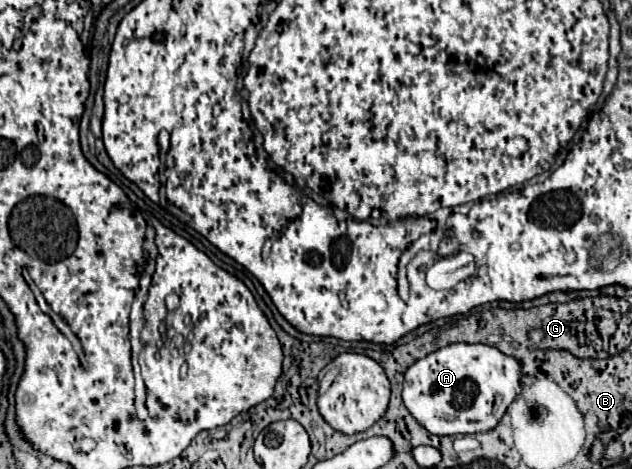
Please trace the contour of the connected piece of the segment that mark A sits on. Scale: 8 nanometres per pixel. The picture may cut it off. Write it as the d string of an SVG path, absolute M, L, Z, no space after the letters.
M455 343L437 349L435 353L429 353L427 357L415 361L407 369L403 383L403 403L407 411L433 435L479 433L479 431L489 431L499 423L505 409L519 393L519 381L521 381L521 367L517 359L503 355L497 347L481 345L481 343L477 345Z

